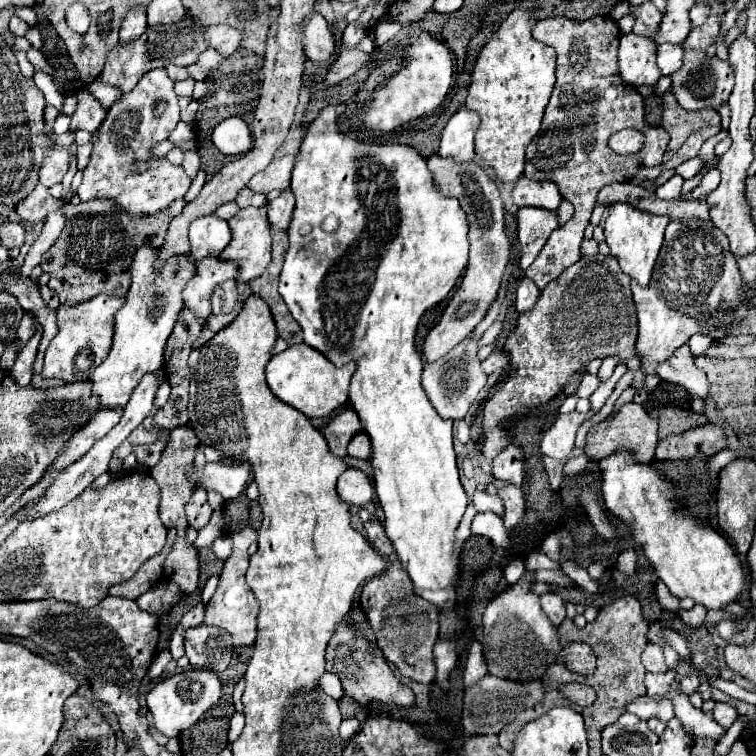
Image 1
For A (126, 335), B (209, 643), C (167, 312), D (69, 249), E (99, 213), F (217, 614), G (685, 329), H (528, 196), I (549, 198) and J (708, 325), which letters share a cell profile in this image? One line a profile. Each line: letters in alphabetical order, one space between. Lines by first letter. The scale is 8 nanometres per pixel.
A C
B
D E
F
G J
H I

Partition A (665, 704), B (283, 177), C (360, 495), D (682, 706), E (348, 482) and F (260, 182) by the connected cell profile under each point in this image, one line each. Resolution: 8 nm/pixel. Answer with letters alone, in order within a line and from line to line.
A
B F
C E
D

